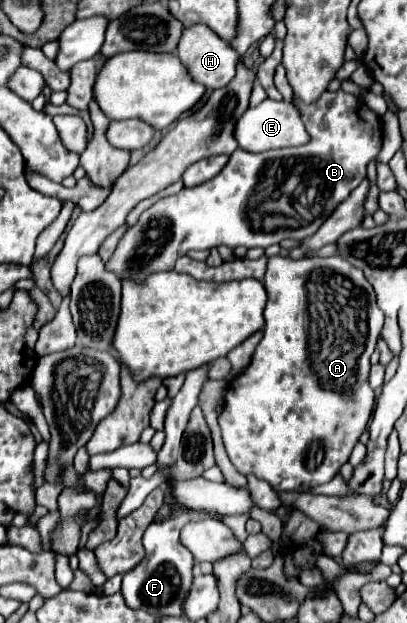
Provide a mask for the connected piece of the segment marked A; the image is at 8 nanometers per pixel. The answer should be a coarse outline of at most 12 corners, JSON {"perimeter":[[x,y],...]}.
{"perimeter":[[272,256],[226,452],[276,492],[348,462],[384,314],[344,260]]}

